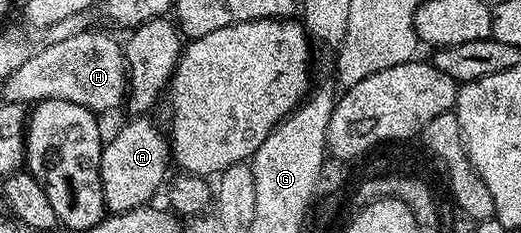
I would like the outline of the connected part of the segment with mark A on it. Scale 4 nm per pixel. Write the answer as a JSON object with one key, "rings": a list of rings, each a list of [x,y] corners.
{"rings":[[[133,117],[117,131],[113,140],[106,142],[101,148],[101,184],[103,185],[103,197],[105,209],[109,213],[133,211],[136,207],[144,207],[154,202],[153,194],[161,187],[165,174],[171,168],[171,152],[166,132],[161,131],[149,120],[149,117]]]}

